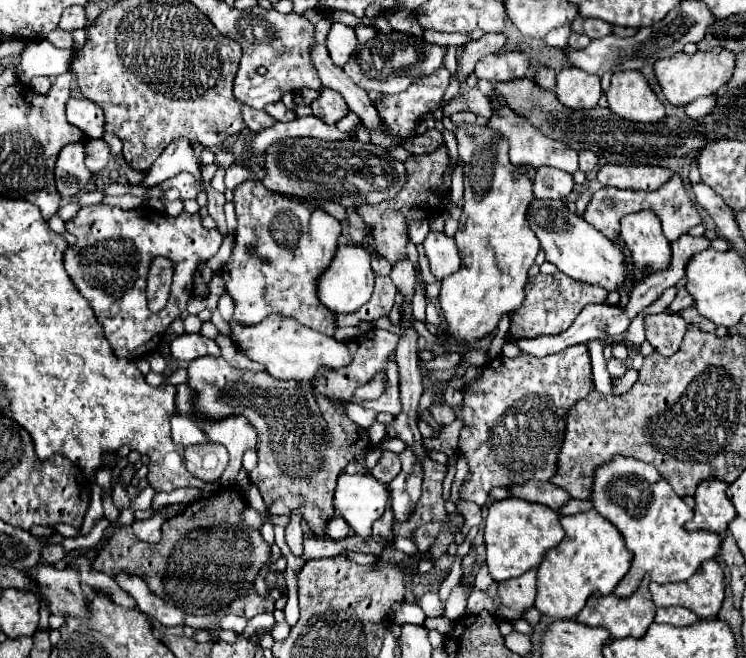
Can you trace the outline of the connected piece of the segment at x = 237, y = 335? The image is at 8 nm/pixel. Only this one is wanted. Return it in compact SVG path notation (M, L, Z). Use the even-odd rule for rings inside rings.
M269 315L257 325L239 325L231 323L233 329L233 341L239 345L239 349L251 359L265 365L267 373L275 379L295 379L295 381L313 381L321 367L327 369L339 369L351 363L351 355L347 351L347 345L341 341L335 341L333 337L327 337L319 331L313 331L309 327L269 327L271 323L295 323L293 319L287 319L283 315Z

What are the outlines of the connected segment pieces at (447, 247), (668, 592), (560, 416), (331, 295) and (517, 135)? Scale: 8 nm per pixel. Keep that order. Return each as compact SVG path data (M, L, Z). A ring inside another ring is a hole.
M429 233L427 239L423 241L423 249L425 249L425 255L429 257L431 273L439 281L455 273L461 265L461 257L459 257L453 237L447 237L443 233Z
M711 559L705 561L691 579L669 585L651 583L649 591L655 607L681 605L691 609L701 619L713 619L723 603L725 575L719 563Z
M585 345L567 347L561 353L531 357L519 353L517 357L495 357L481 371L481 377L463 387L463 405L455 409L455 419L463 421L457 453L467 459L469 477L459 489L459 497L485 505L493 487L523 485L527 481L549 481L557 471L557 457L565 435L567 411L593 391L591 361Z
M343 245L337 249L337 255L329 269L319 279L319 299L333 313L353 313L371 299L373 293L373 269L369 265L371 251L365 245Z
M495 93L495 99L499 101L499 105L493 107L495 113L489 119L489 125L493 129L499 129L509 139L509 159L511 159L511 163L515 163L515 165L531 165L535 169L539 169L539 167L555 167L555 169L561 169L565 173L575 173L579 169L577 167L577 153L573 149L569 149L567 145L563 145L559 141L553 141L553 139L541 135L537 129L531 127L531 123L527 119L513 113L497 93Z

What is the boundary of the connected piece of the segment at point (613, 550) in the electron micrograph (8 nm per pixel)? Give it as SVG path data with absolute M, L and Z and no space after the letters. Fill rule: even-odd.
M595 509L585 511L585 513L575 513L575 515L563 515L561 517L561 525L565 529L565 539L559 543L559 547L555 547L553 551L547 551L543 563L537 569L537 599L535 599L535 607L549 617L555 619L573 619L579 615L579 611L585 607L587 599L593 593L601 593L601 595L609 595L615 585L625 577L625 573L629 571L629 565L633 561L633 553L627 549L623 535L619 533L619 529L615 525L611 525L611 521L603 519Z

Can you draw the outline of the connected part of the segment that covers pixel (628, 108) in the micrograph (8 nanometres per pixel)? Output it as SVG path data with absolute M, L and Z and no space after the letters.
M639 71L615 73L605 93L609 109L633 123L657 123L665 117L663 103L655 97Z

